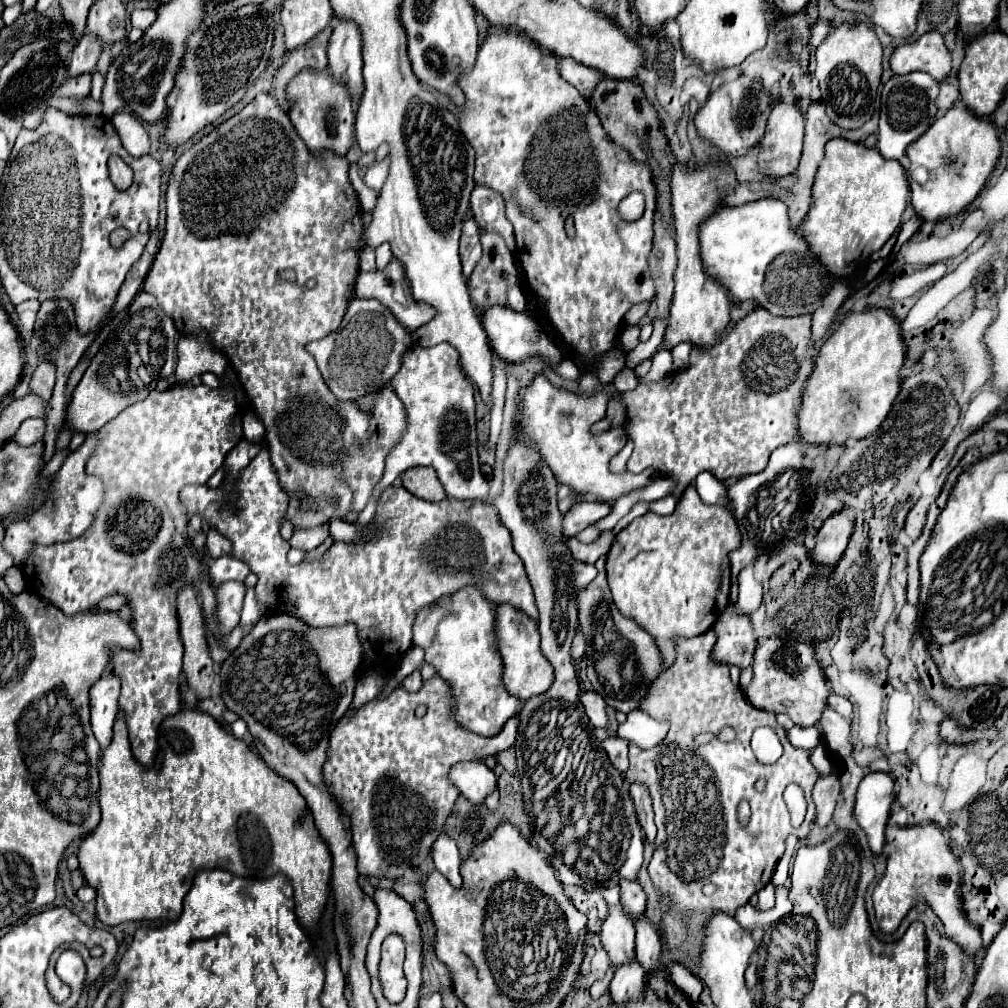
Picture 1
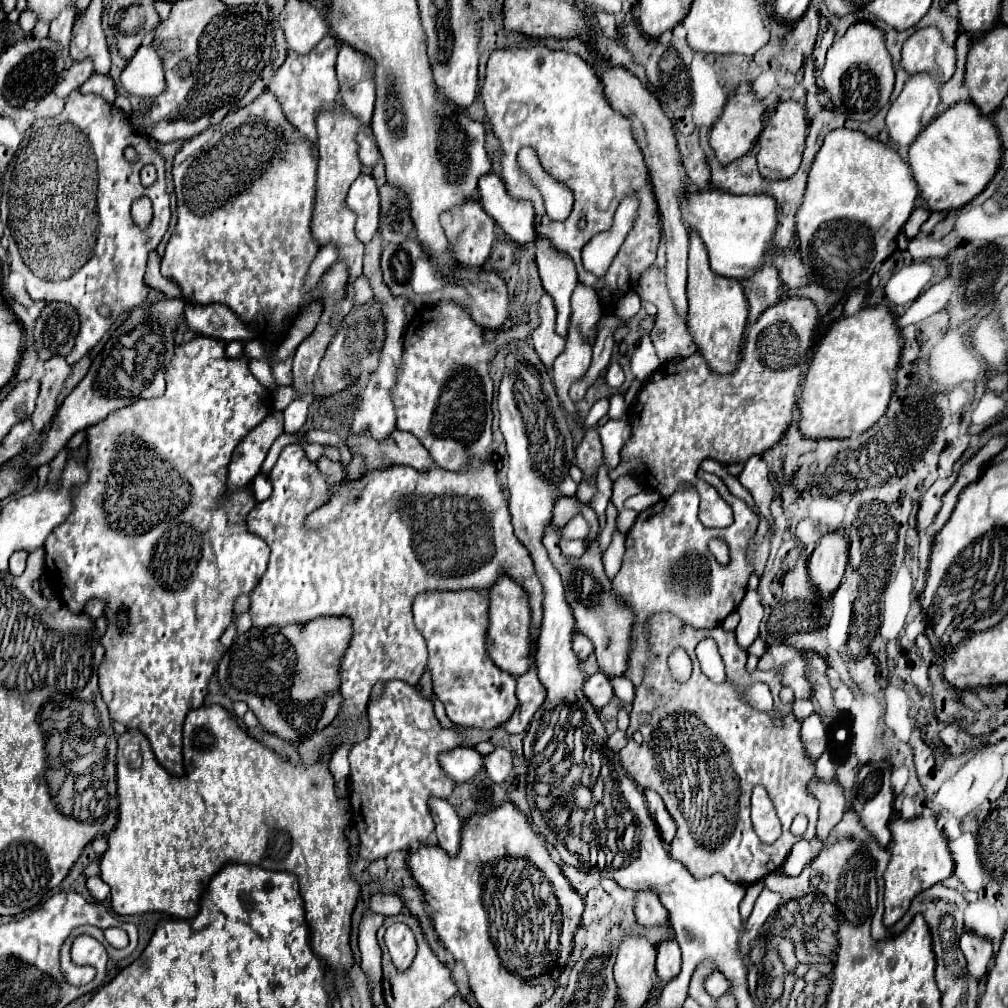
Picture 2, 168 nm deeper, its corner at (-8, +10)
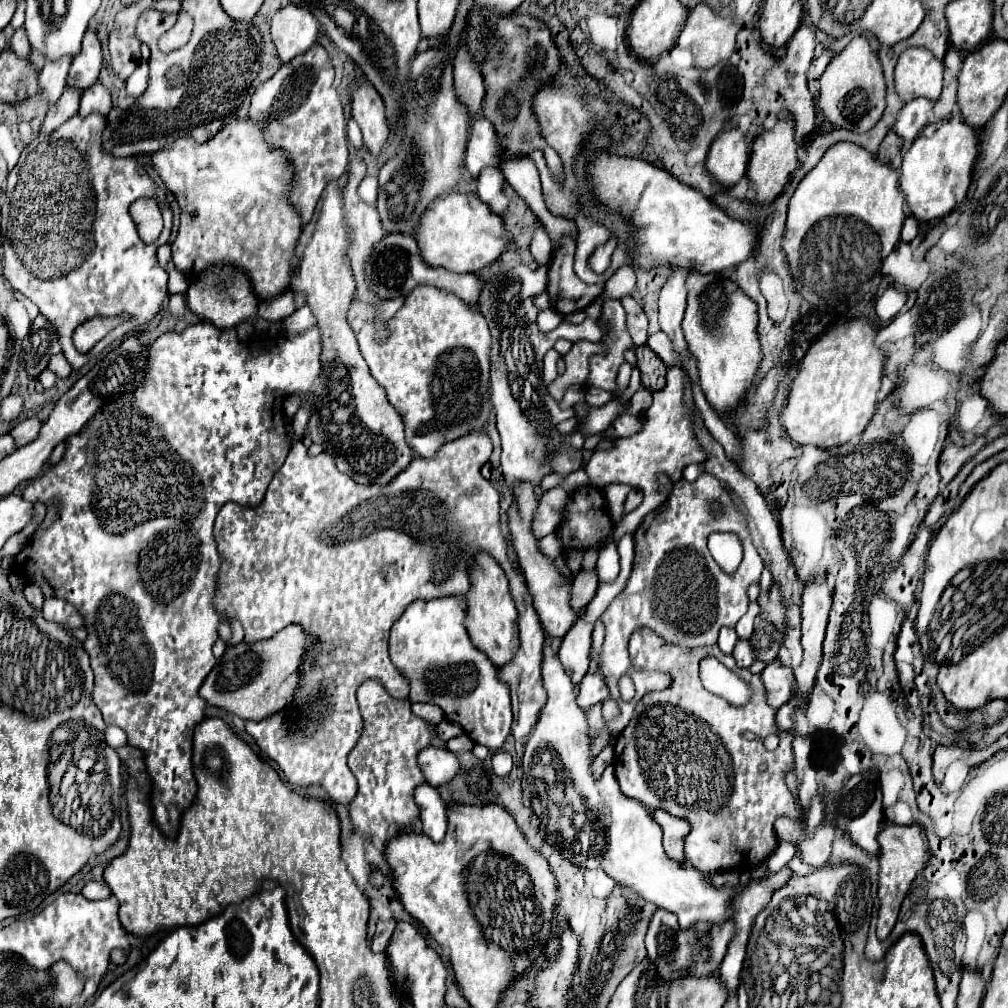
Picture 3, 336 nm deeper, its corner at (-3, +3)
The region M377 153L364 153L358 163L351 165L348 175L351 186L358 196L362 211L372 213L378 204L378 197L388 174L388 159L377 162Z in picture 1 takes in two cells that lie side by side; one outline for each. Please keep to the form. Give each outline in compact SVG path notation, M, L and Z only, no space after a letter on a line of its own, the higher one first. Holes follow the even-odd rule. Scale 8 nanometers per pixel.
M364 153L359 158L358 165L360 171L362 171L364 184L380 193L388 174L388 159L382 157L383 160L377 162L375 157L378 157L377 153Z
M358 163L351 165L349 172L349 181L351 186L358 196L358 200L361 203L362 211L372 213L378 204L379 193L371 188L368 188L362 180L362 171L360 171Z

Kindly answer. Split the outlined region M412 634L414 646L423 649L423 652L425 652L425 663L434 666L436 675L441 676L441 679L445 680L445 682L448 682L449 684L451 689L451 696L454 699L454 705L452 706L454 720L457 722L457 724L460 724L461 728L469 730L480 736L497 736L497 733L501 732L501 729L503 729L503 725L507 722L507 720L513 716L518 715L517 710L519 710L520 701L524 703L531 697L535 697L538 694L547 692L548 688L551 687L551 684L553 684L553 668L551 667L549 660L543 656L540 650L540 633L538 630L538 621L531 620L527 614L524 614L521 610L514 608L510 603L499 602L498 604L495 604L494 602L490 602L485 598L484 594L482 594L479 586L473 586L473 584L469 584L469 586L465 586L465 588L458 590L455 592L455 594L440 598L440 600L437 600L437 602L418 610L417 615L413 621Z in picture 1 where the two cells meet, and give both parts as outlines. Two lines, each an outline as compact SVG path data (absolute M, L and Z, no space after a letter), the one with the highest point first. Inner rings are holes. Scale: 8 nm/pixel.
M469 584L455 594L440 598L437 602L418 610L412 626L414 646L423 649L425 663L434 666L436 675L449 684L454 699L454 720L461 728L484 737L497 736L507 720L518 715L520 704L519 698L512 696L501 681L503 661L496 645L495 611L496 604L485 598L479 586Z
M510 603L496 604L495 637L497 651L503 661L501 681L512 696L517 696L523 703L531 697L547 692L554 681L551 663L540 650L538 621L531 620L527 614L514 608Z

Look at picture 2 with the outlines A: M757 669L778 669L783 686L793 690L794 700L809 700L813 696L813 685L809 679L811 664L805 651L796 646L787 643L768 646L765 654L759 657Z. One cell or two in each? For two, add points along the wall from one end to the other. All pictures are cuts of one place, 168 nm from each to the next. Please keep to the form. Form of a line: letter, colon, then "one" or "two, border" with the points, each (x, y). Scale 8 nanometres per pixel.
A: one

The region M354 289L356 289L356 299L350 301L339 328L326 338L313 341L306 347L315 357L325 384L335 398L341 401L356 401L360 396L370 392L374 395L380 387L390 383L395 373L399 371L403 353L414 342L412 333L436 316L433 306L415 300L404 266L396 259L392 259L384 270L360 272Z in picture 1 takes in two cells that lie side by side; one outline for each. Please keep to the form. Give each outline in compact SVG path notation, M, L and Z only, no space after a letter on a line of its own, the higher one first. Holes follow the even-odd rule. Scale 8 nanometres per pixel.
M392 259L384 270L360 272L354 289L356 289L356 299L375 299L382 302L409 333L414 333L436 316L433 306L415 300L404 266L396 259Z
M355 299L350 301L339 328L335 332L331 332L326 338L309 343L306 349L315 357L319 372L321 372L325 384L335 395L335 398L341 401L356 401L364 394L370 392L373 395L376 394L380 387L390 383L390 380L395 377L395 373L399 371L403 353L413 342L412 333L409 333L396 320L382 302L375 299Z

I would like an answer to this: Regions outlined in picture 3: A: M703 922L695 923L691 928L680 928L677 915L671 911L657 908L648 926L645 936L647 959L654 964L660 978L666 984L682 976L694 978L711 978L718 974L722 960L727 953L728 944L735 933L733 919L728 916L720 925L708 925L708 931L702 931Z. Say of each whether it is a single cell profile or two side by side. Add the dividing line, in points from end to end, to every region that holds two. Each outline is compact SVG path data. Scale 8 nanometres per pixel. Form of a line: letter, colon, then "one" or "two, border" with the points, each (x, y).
A: one

